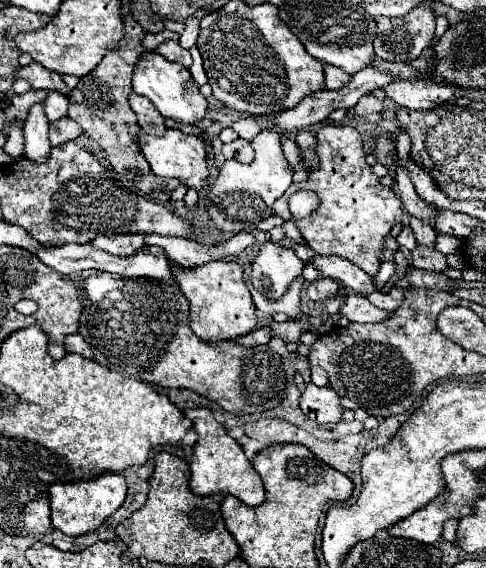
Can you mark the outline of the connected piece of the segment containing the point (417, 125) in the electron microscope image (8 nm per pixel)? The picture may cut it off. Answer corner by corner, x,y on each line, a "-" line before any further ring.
441,105
429,111
409,111
409,109
399,109
397,119
403,129
409,131
411,135
411,155
417,163
425,165
425,159
421,159
421,151
425,151
425,135
441,123
441,119
449,119
449,115
461,115
461,105

